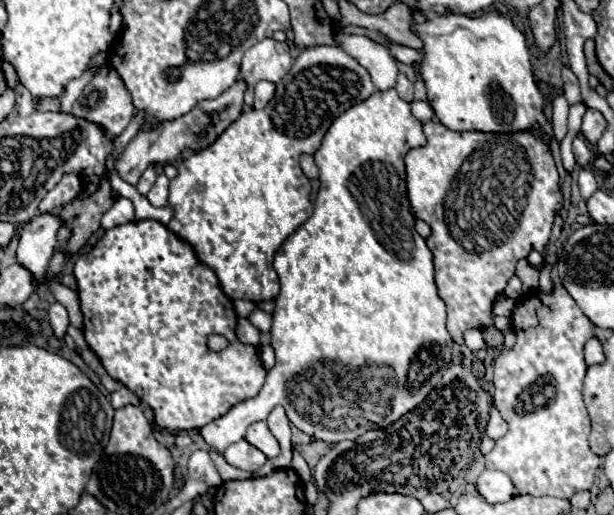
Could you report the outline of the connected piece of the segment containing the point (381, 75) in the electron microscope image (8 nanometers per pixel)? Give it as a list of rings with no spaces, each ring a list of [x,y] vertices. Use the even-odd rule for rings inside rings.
[[[337,32],[335,40],[341,50],[345,50],[351,58],[369,70],[377,90],[389,90],[395,86],[399,68],[385,46],[373,42],[367,36],[351,36],[343,32]]]

